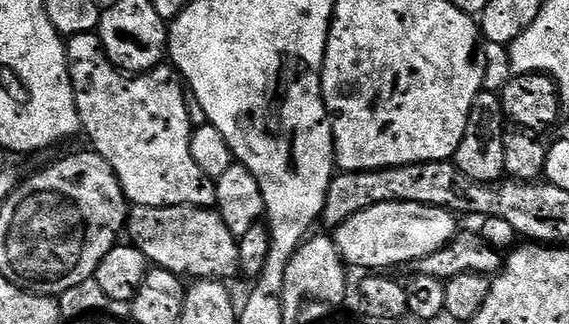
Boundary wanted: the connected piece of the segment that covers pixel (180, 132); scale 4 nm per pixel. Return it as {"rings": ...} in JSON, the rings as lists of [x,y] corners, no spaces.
{"rings":[[[95,32],[72,34],[65,45],[82,133],[87,133],[90,149],[113,168],[128,203],[149,208],[214,207],[215,179],[205,176],[193,160],[188,95],[178,73],[160,64],[146,74],[125,77],[107,58]]]}

